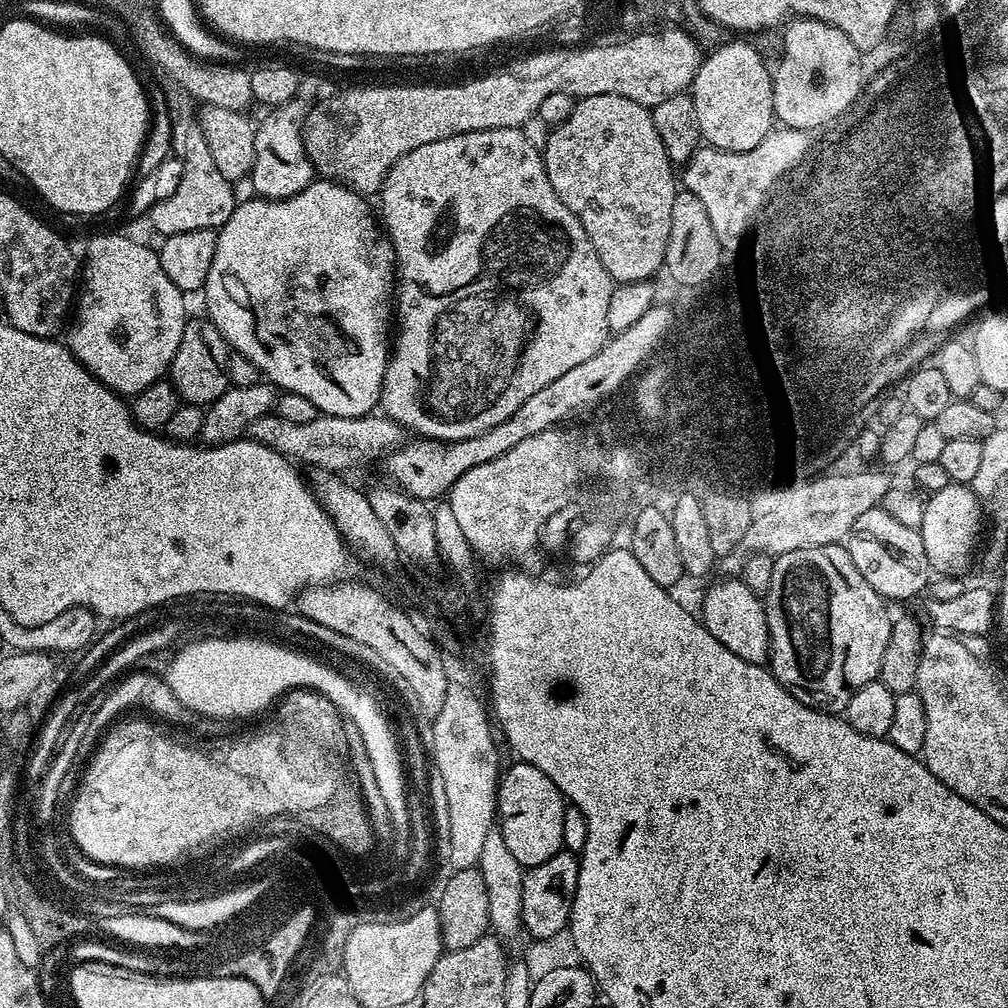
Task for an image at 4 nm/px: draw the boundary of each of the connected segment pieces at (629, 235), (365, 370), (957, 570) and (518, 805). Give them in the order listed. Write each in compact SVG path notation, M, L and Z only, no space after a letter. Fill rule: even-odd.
M622 94L581 96L570 118L549 132L548 141L542 144L542 155L550 186L570 206L574 218L582 222L582 230L586 230L586 238L590 238L602 266L617 285L651 281L652 275L664 268L670 213L678 191L677 173L672 173L672 159L666 154L666 146L662 146L662 138L658 138L658 130L654 130L651 111L630 98L622 98Z
M316 178L298 194L285 200L257 198L245 204L237 204L228 221L216 232L214 263L210 266L210 274L206 274L202 289L202 296L208 299L207 319L222 334L229 349L250 358L250 362L258 366L263 379L269 384L285 392L302 394L302 398L314 402L317 413L325 416L354 418L369 415L379 405L382 378L386 374L390 355L390 329L394 324L394 285L398 280L396 255L387 235L376 236L378 220L375 215L368 216L368 204L364 200L367 199L349 185Z
M949 482L945 489L929 495L924 505L922 526L918 531L926 548L929 569L933 573L942 576L965 575L982 526L980 505L982 502L979 496L969 485L964 484Z
M515 762L503 769L500 785L496 787L496 815L498 829L506 840L507 849L514 854L524 870L554 858L564 848L562 842L562 814L566 807L564 796L538 770L538 766Z

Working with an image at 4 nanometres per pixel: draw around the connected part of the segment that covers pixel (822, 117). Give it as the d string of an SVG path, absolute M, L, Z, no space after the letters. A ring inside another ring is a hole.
M797 16L785 23L782 28L782 37L785 42L784 58L775 65L772 72L772 97L774 98L774 110L776 111L775 119L779 121L783 127L793 128L794 130L802 130L803 132L811 133L812 128L820 128L824 130L833 122L840 119L840 116L847 111L848 107L856 102L860 97L861 92L866 87L866 76L864 80L864 68L860 65L860 56L862 56L861 49L854 46L854 42L846 34L842 34L842 30L838 30L834 26L830 26L821 20L815 20L809 16Z

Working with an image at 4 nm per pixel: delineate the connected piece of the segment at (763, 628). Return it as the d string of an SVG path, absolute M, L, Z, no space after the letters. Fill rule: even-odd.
M724 578L721 584L712 584L704 596L704 613L702 619L706 630L726 646L738 658L761 666L768 664L768 647L770 630L764 613L764 601L757 593L749 590L740 578Z

